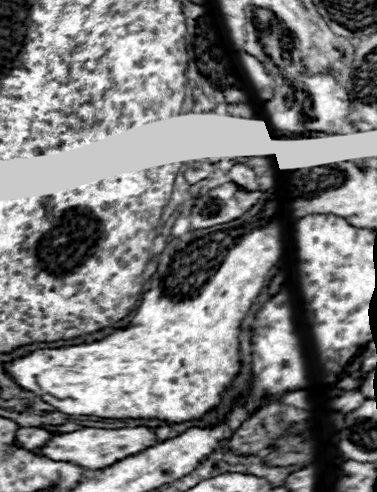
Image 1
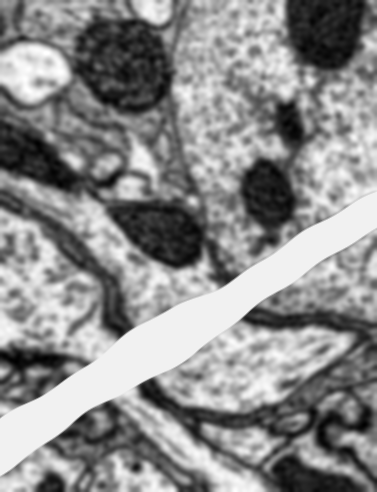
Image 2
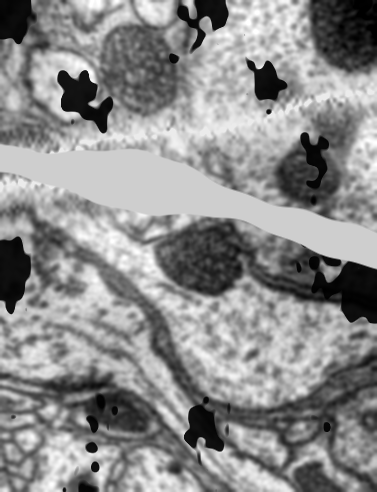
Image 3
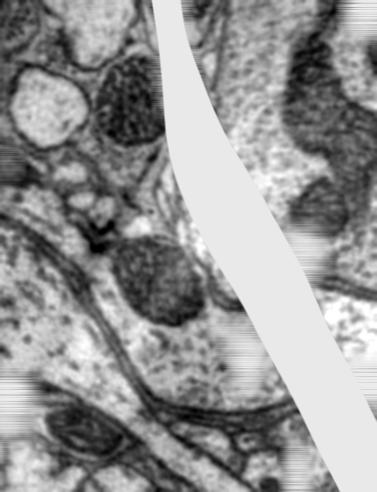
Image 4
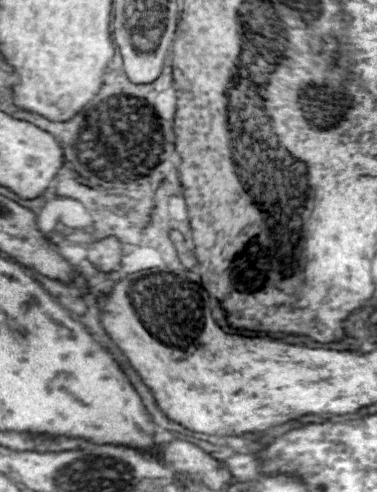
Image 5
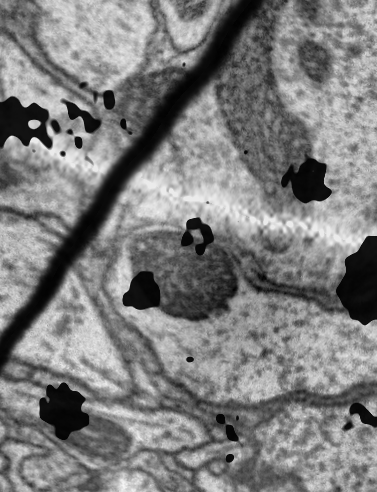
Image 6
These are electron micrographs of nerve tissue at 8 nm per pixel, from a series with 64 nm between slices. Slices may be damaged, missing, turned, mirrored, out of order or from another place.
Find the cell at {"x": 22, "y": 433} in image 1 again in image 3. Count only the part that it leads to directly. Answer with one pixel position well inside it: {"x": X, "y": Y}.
{"x": 298, "y": 432}

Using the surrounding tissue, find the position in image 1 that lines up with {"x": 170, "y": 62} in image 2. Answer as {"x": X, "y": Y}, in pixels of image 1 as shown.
{"x": 186, "y": 33}

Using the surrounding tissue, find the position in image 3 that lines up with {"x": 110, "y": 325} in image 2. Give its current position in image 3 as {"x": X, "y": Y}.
{"x": 153, "y": 359}

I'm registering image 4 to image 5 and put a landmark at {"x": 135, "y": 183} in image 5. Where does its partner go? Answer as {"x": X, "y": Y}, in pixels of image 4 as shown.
{"x": 137, "y": 146}

